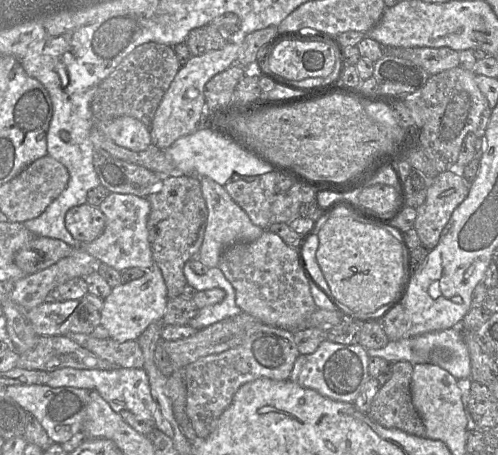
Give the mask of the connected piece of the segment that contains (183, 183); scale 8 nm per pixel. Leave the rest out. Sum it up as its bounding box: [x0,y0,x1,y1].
[147,172,207,299]

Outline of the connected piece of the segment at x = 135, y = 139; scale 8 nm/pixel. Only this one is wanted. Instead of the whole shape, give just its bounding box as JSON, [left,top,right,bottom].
[95,116,151,151]

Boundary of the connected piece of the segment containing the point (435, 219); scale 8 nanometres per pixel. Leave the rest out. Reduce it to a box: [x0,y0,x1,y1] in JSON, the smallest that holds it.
[414,169,470,250]

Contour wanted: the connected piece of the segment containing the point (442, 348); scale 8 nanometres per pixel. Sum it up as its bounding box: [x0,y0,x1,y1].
[367,326,478,431]

